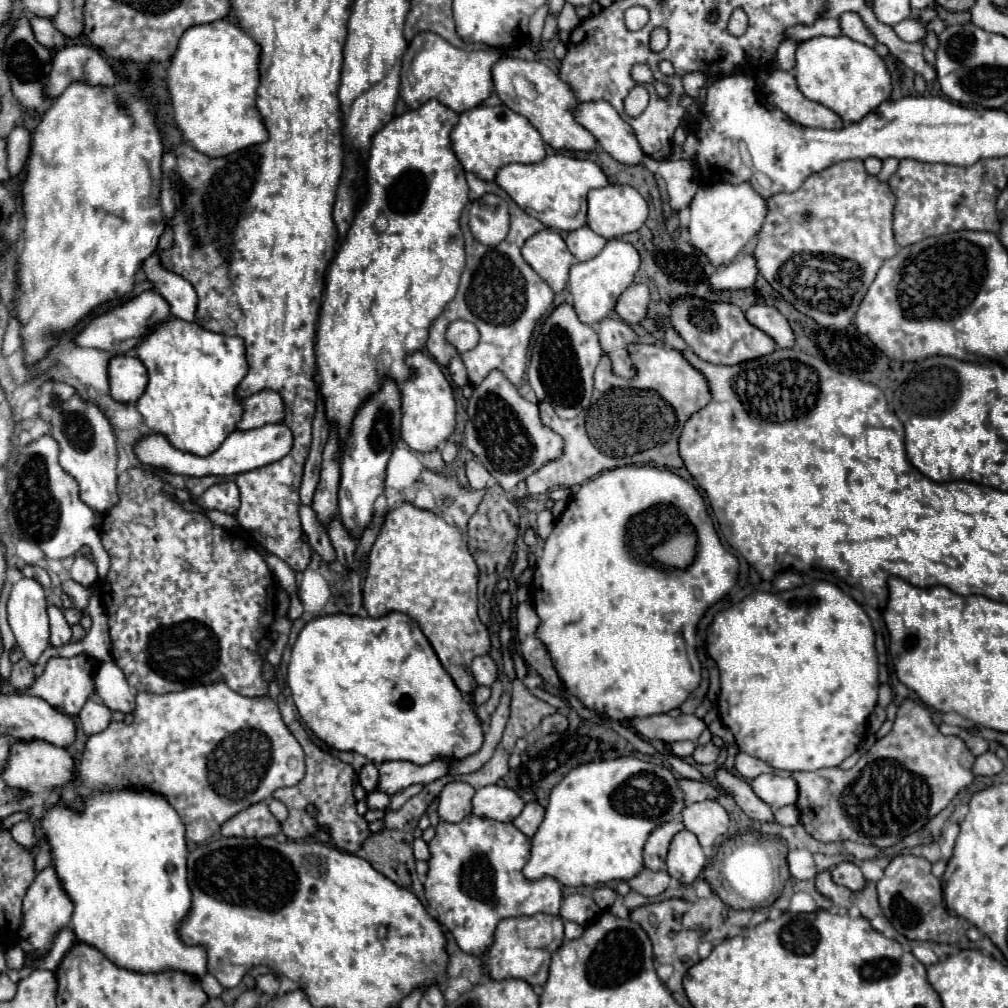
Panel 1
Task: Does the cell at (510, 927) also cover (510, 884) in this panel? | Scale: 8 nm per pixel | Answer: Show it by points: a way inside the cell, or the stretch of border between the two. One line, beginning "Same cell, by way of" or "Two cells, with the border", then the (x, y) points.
Two cells, with the border (485, 955), (494, 942), (495, 930), (501, 920), (521, 916), (529, 917), (540, 913), (560, 915)

